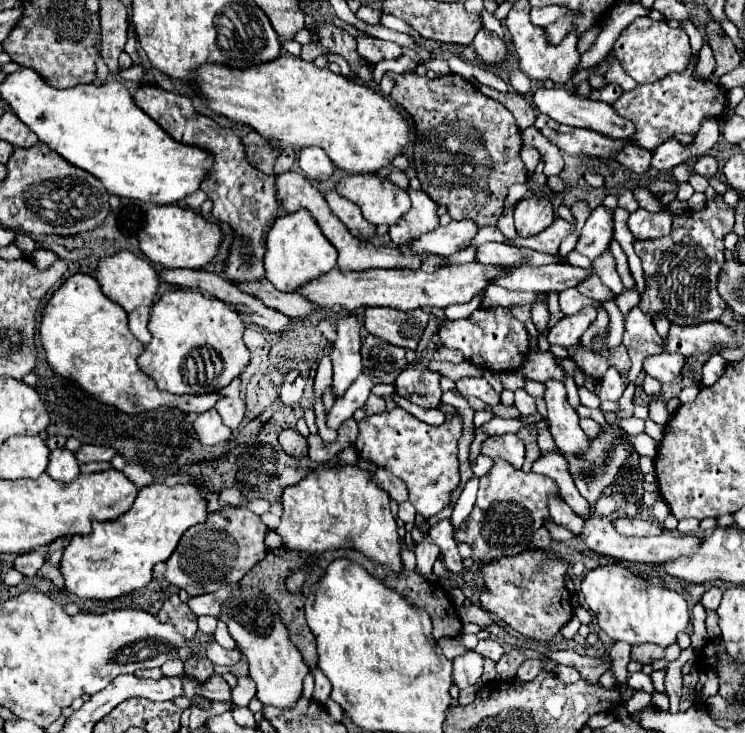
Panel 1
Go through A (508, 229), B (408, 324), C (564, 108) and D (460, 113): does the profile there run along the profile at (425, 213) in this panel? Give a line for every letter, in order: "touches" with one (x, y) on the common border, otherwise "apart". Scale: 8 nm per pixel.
A: apart
B: apart
C: apart
D: touches (431, 197)

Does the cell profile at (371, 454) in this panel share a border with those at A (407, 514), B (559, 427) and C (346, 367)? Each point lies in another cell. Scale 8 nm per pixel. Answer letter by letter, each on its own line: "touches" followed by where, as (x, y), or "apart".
A: touches (413, 505)
B: apart
C: apart

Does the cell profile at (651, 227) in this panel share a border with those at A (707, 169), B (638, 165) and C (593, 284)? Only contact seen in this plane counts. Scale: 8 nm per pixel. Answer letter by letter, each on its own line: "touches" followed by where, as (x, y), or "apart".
A: apart
B: apart
C: apart

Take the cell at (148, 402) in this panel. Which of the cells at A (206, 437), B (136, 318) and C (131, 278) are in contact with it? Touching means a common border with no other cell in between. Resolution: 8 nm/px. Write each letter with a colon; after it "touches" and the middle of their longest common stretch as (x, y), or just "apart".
A: touches (207, 410)
B: touches (132, 333)
C: touches (108, 295)

